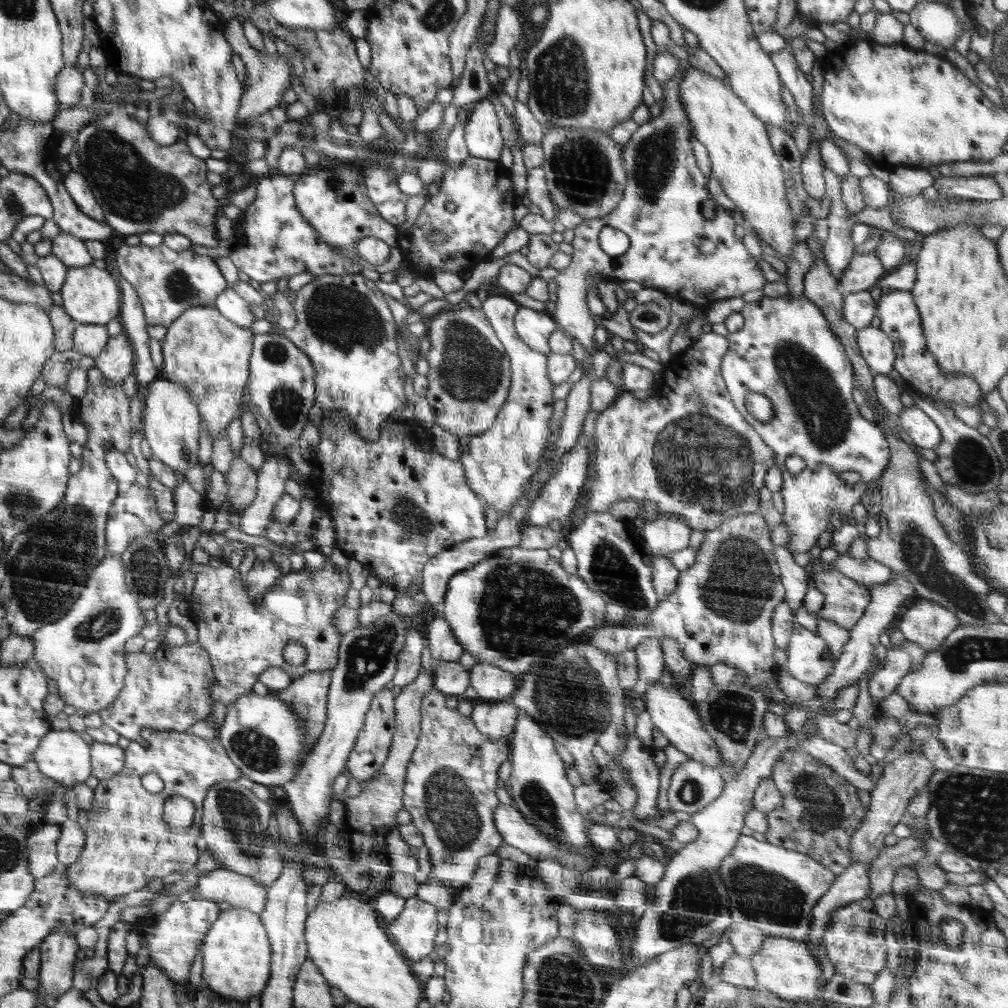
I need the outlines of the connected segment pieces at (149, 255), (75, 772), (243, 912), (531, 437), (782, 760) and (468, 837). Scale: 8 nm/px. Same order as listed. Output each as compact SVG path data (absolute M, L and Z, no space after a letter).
M164 243L156 247L124 244L116 251L116 256L119 272L136 289L150 325L168 328L189 308L214 308L217 296L230 286L213 257L200 255L191 248L177 251Z
M72 729L53 730L41 740L33 760L47 776L57 780L60 785L72 787L74 782L84 782L90 778L90 753L80 733Z
M244 908L226 909L202 944L202 979L221 996L250 999L261 996L270 980L271 945L260 916Z
M489 296L481 303L481 311L486 315L492 325L497 339L503 344L511 364L511 385L507 394L506 402L497 414L494 426L481 435L475 437L459 438L460 460L464 465L464 473L468 479L470 489L485 503L486 507L494 507L498 517L504 513L510 513L510 509L524 497L524 487L528 485L530 477L540 467L540 457L545 453L550 436L550 421L554 412L553 384L548 376L547 356L540 351L530 348L516 332L514 317L520 305L510 296Z
M798 749L784 751L779 756L779 761L773 766L770 777L782 795L782 806L765 813L768 821L765 832L766 841L782 848L801 852L825 865L834 874L842 874L852 864L849 851L851 836L860 828L867 811L858 800L858 788L852 786L845 776L810 756L810 753Z
M436 690L428 692L422 699L421 733L405 774L403 809L412 816L411 823L422 833L424 844L430 851L433 865L428 882L432 879L472 882L478 860L487 854L494 854L503 842L493 821L493 810L500 803L494 791L498 787L498 767L511 756L511 747L508 739L487 739L469 717L448 708L445 700L446 695Z

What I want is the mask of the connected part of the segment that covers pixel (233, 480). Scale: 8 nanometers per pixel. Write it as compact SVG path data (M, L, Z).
M239 457L232 462L228 477L226 502L240 515L254 499L257 492L257 474L243 459Z

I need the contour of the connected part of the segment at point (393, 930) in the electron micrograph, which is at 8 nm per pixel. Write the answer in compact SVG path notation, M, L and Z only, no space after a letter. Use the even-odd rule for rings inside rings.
M414 896L405 899L402 913L390 924L390 936L402 948L409 963L429 956L435 947L435 938L440 930L437 924L437 909Z

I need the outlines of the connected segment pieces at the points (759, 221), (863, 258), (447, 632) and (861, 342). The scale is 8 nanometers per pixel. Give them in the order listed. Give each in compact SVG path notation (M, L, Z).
M697 68L687 69L678 92L695 137L708 151L714 178L735 204L736 217L746 220L774 252L789 258L797 243L795 228L792 228L793 218L787 205L785 178L766 124L732 92L728 80L720 80Z
M875 252L855 253L839 276L839 289L845 294L870 290L886 274Z
M439 610L426 622L426 644L430 648L431 658L434 661L457 661L465 648L455 639L447 620L442 616Z
M870 325L857 331L857 343L867 365L876 374L888 375L895 361L890 337L879 328Z

